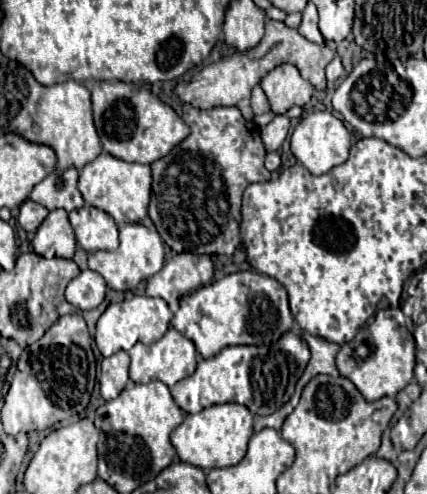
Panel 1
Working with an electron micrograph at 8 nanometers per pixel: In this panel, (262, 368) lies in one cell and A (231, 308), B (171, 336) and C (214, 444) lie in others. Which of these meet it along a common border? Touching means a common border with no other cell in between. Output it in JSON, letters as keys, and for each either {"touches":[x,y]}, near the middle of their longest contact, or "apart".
{"A":{"touches":[247,344]},"B":{"touches":[187,376]},"C":{"touches":[221,403]}}

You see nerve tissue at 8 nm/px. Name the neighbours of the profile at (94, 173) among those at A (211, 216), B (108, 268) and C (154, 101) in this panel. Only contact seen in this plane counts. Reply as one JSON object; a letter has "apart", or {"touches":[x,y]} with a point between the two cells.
{"A":{"touches":[150,189]},"B":{"touches":[130,222]},"C":{"touches":[124,160]}}

